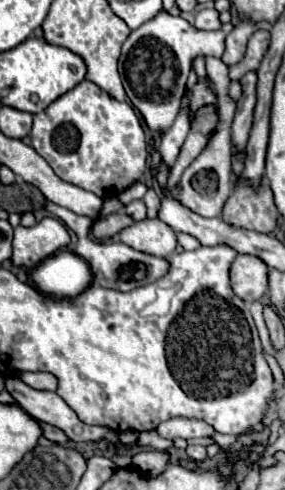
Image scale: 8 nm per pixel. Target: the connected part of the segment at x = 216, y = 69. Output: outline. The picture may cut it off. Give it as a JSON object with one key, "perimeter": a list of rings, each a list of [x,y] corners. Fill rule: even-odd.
{"perimeter":[[[205,57],[207,63],[207,77],[213,83],[213,89],[219,97],[219,113],[221,113],[221,123],[219,129],[215,131],[215,137],[211,137],[211,141],[207,143],[207,147],[201,151],[201,155],[185,169],[183,177],[181,177],[181,187],[177,193],[169,193],[173,199],[177,199],[179,203],[183,203],[185,207],[189,207],[191,211],[195,211],[201,217],[219,217],[223,211],[225,201],[231,195],[233,189],[233,169],[231,169],[231,121],[235,115],[235,101],[229,97],[229,67],[215,57]]]}

